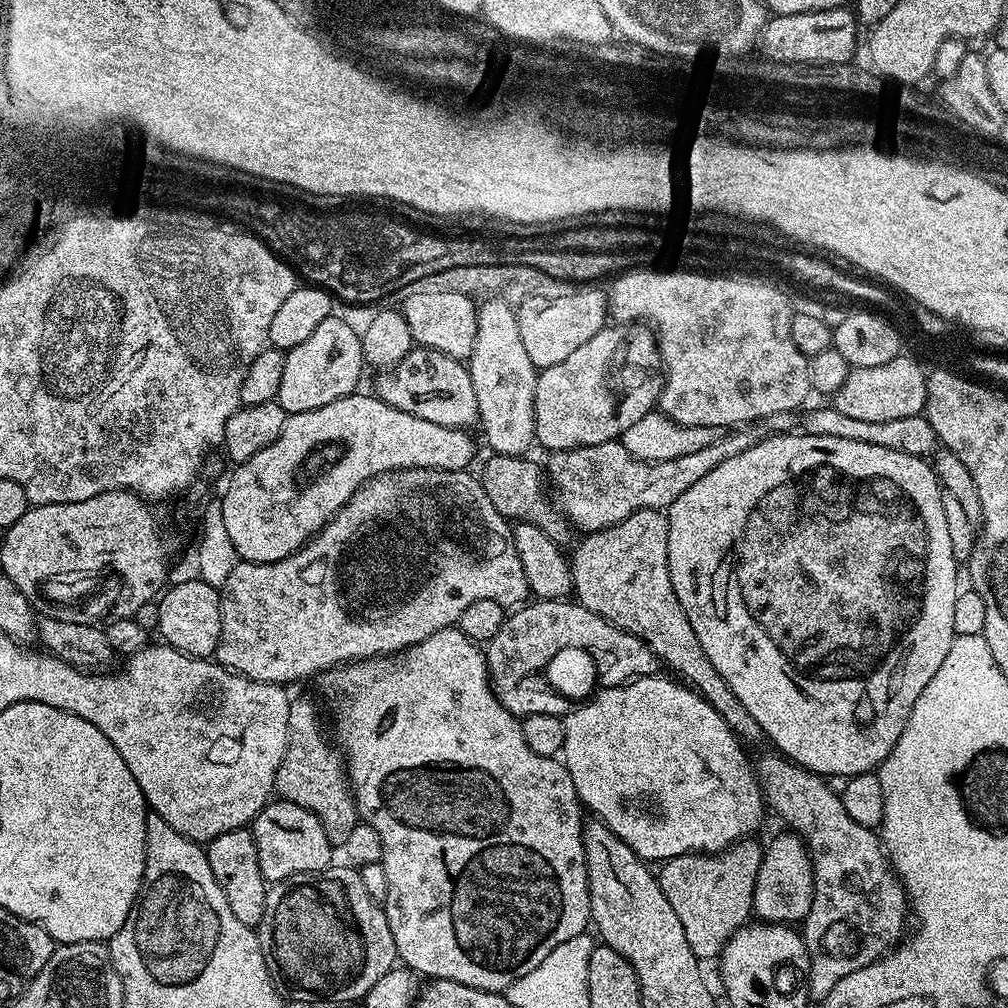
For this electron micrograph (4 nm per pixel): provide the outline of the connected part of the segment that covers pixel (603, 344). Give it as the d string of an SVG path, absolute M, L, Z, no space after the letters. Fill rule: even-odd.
M640 322L606 326L570 358L543 369L536 377L536 439L552 452L620 440L638 418L657 407L666 376L651 327Z

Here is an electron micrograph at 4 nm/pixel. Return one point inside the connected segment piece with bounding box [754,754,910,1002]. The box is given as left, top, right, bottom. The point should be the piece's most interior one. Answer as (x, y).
(859, 908)

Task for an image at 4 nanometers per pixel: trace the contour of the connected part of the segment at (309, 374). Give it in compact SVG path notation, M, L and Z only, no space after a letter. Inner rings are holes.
M333 314L324 319L310 338L298 342L298 346L284 352L284 365L282 366L282 384L278 386L276 403L283 406L285 413L305 412L318 410L318 406L326 406L343 396L351 396L357 391L360 384L360 375L366 371L364 351L360 341L360 332L352 329L339 314Z

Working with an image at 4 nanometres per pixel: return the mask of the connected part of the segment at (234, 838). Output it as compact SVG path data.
M243 827L218 834L218 838L207 841L206 851L210 870L214 870L214 878L218 886L222 886L222 894L226 894L226 902L230 902L234 918L238 918L238 922L242 922L247 928L255 929L266 910L270 884L258 866L258 850L254 846L251 831Z

